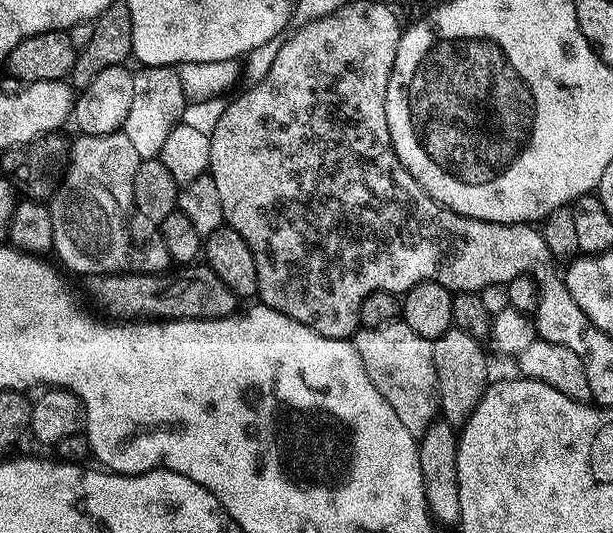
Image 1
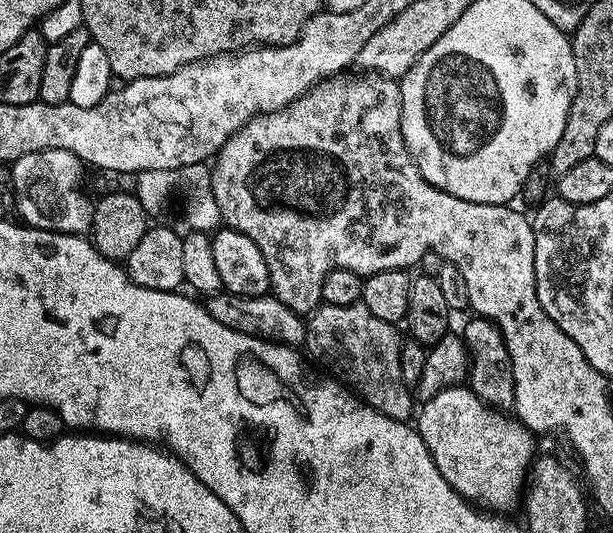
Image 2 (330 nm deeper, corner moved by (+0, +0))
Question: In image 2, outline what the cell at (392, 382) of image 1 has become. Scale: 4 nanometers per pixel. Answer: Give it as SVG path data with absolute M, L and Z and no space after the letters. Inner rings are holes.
M363 302L350 306L321 303L306 320L306 348L312 351L314 359L321 360L329 368L325 369L335 379L351 388L364 403L386 414L386 418L408 422L414 416L414 396L410 385L402 378L402 336L396 331L397 325L374 318Z

